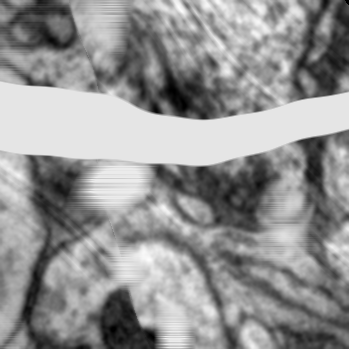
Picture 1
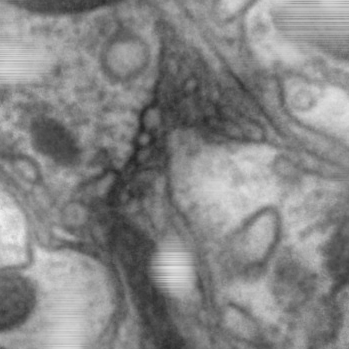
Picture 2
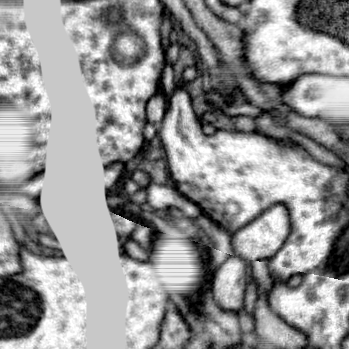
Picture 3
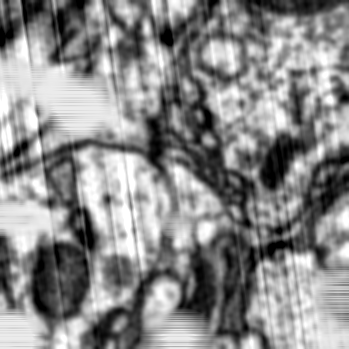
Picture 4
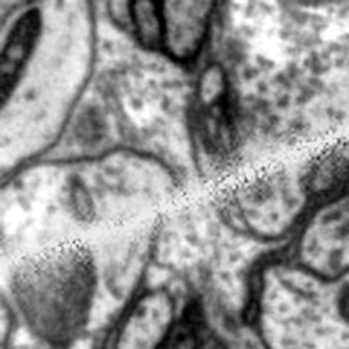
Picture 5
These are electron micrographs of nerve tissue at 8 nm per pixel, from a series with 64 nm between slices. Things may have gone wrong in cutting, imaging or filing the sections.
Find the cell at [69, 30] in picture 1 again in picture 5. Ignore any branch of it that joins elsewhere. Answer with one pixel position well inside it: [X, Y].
[144, 9]

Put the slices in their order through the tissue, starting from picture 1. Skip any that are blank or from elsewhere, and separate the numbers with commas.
1, 5, 4, 2, 3

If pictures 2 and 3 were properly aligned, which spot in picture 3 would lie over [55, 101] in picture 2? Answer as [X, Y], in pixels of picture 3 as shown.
[20, 94]

